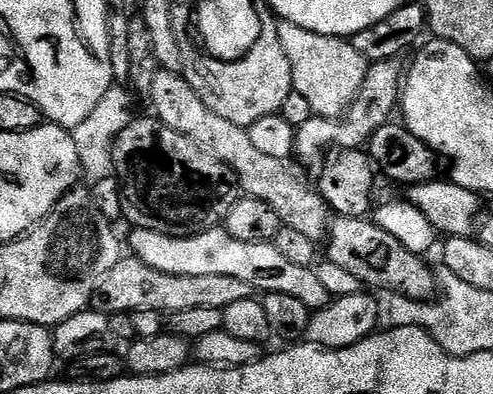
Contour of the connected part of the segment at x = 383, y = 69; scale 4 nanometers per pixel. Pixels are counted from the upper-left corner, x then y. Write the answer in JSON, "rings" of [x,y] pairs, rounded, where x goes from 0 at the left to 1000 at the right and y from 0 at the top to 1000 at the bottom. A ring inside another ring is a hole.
{"rings":[[[787,150],[767,160],[751,160],[748,183],[720,246],[716,264],[700,279],[688,302],[653,302],[639,297],[623,307],[615,320],[600,325],[598,393],[613,416],[649,416],[677,378],[694,383],[720,383],[738,376],[748,350],[777,315],[799,299],[813,259],[817,228],[817,193],[826,170],[813,150]],[[799,282],[799,292],[797,292]]]}

